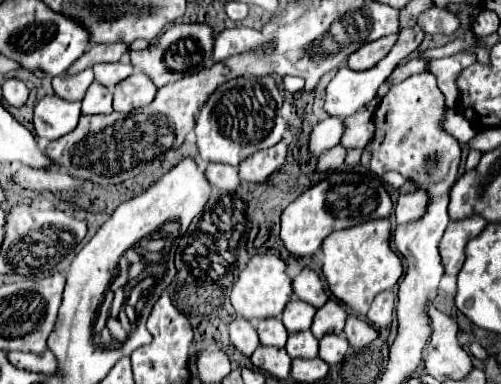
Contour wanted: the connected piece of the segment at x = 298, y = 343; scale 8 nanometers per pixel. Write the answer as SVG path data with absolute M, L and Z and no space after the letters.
M311 330L305 332L295 332L289 336L285 350L291 358L317 358L317 350L319 350L319 342L317 338L311 334Z

